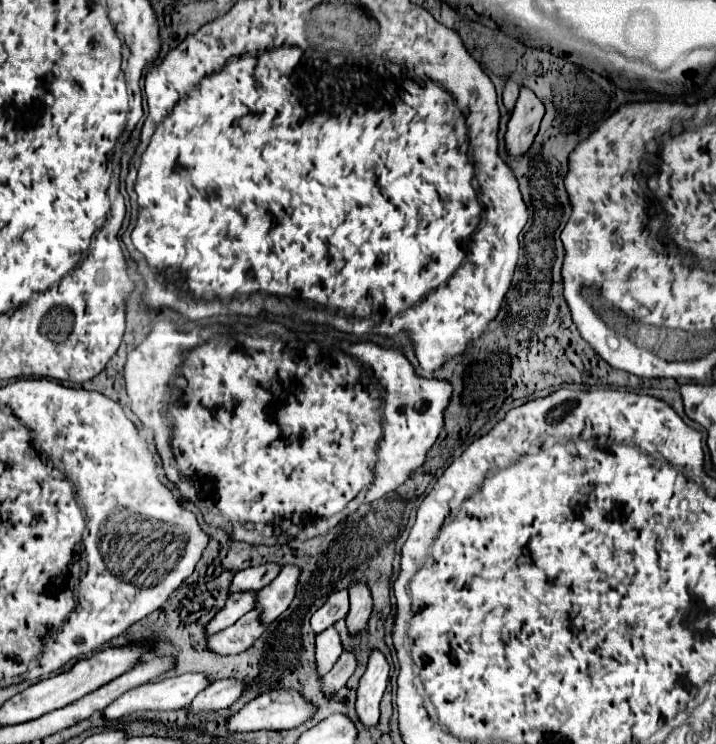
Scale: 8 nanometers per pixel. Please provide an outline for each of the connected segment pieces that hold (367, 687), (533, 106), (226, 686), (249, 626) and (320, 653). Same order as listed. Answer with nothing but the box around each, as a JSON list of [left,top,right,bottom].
[[356,648,390,726],[506,86,544,154],[192,678,248,710],[208,608,268,654],[316,626,342,676]]

